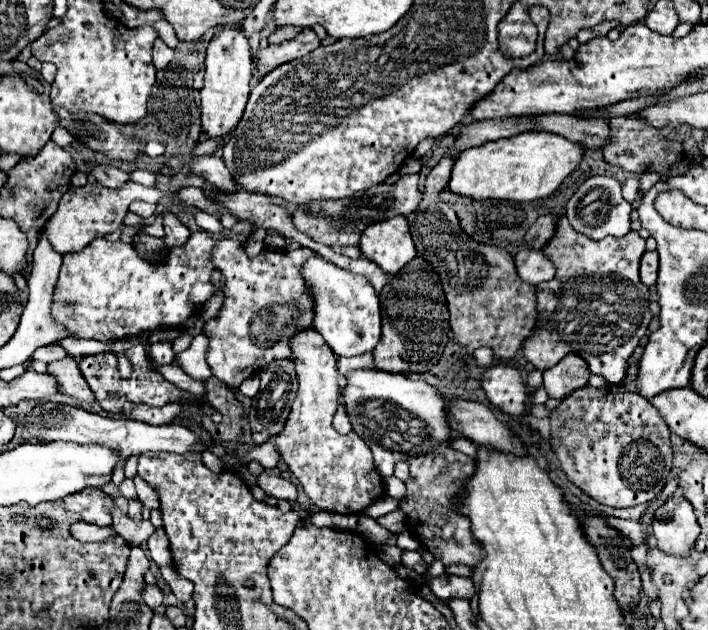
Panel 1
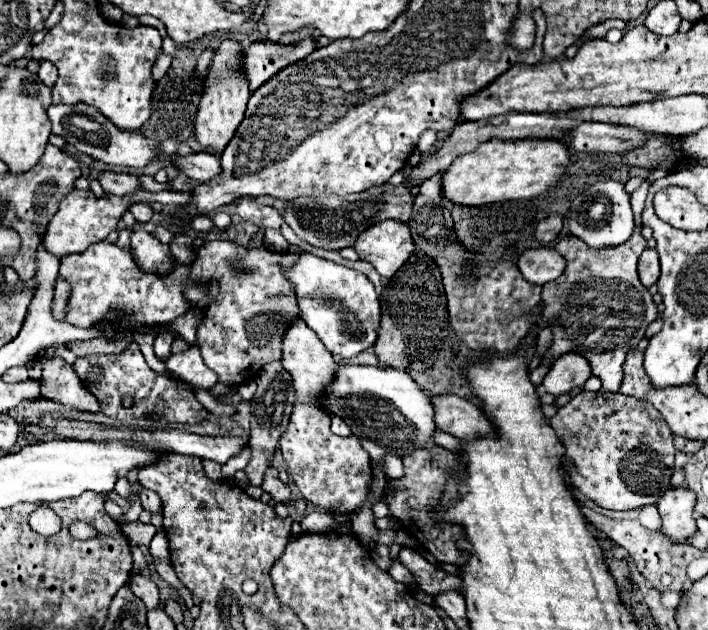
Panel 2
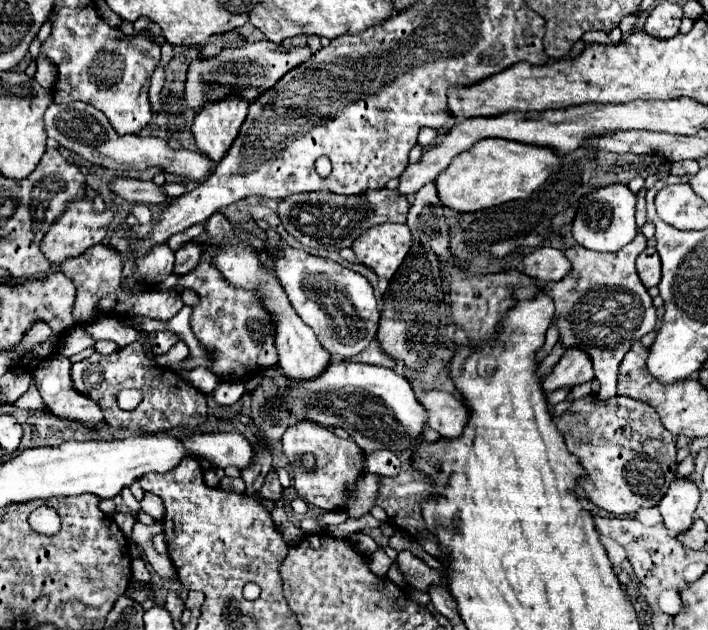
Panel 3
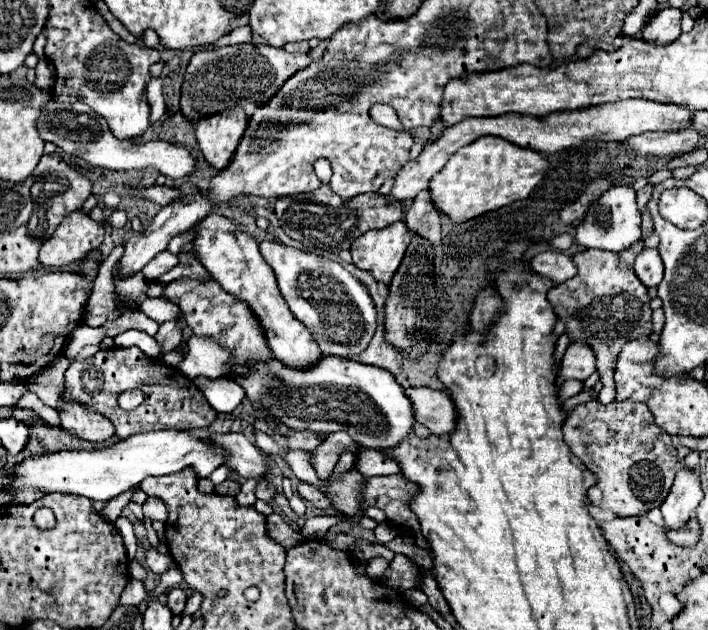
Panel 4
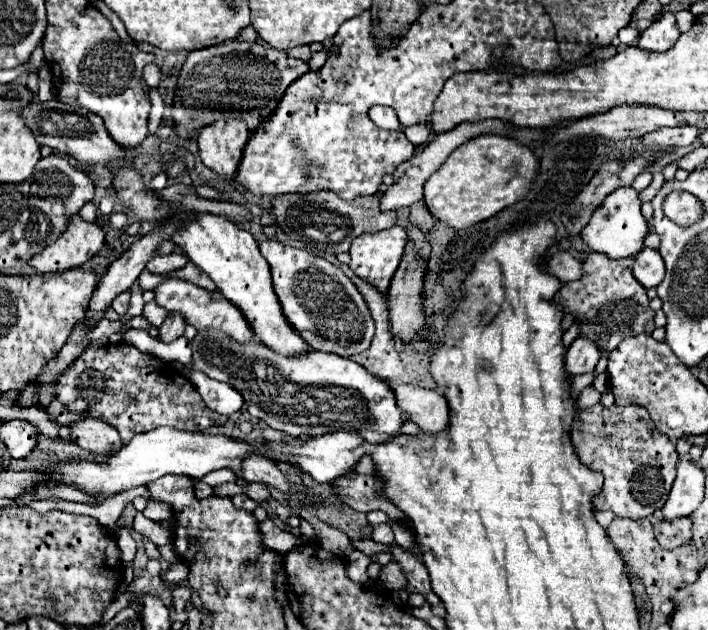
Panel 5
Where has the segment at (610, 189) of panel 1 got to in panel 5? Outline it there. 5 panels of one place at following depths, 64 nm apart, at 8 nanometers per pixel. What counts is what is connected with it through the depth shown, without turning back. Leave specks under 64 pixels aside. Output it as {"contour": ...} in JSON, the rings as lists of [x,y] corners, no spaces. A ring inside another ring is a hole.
{"contour":[[[618,188],[616,192],[612,192],[608,196],[608,200],[604,200],[604,204],[600,208],[596,208],[592,220],[580,234],[582,240],[594,252],[602,252],[612,260],[636,256],[644,246],[644,238],[648,236],[648,222],[642,216],[640,206],[642,204],[640,204],[638,192],[634,188]]]}

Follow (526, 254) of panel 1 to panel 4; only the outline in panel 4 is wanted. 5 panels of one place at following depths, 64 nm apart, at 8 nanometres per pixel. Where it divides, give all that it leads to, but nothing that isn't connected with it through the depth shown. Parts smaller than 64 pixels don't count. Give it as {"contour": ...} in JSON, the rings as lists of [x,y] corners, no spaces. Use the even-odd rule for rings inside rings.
{"contour":[[[548,250],[538,254],[532,262],[530,262],[532,270],[540,276],[546,276],[554,282],[566,282],[570,278],[576,276],[576,264],[572,262],[572,258],[560,250]]]}

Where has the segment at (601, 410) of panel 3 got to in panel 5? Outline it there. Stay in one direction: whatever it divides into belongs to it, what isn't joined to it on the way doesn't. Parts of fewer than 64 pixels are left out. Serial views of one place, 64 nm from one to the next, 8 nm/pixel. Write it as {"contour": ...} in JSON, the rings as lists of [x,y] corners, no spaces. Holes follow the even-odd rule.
{"contour":[[[596,404],[588,410],[578,410],[574,424],[572,424],[572,444],[576,448],[576,454],[580,460],[590,468],[604,474],[604,488],[594,498],[596,510],[610,510],[618,518],[630,518],[630,520],[642,520],[652,516],[656,510],[660,510],[668,498],[668,492],[672,488],[674,476],[676,476],[676,462],[678,454],[674,444],[668,440],[668,436],[656,432],[652,426],[652,420],[644,408],[636,406],[612,406],[604,408],[602,404]]]}

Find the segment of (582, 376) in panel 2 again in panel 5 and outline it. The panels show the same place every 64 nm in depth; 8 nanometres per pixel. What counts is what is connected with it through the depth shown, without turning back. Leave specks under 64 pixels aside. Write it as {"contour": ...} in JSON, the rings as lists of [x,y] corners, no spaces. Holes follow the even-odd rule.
{"contour":[[[578,336],[566,354],[566,370],[570,376],[586,374],[596,368],[596,362],[600,360],[600,348],[594,340],[586,336]]]}

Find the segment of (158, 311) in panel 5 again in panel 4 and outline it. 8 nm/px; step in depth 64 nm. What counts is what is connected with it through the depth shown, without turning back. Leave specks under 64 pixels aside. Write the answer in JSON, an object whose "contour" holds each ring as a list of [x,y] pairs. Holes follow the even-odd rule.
{"contour":[[[146,298],[146,300],[142,302],[140,310],[142,310],[148,318],[156,320],[158,324],[164,324],[164,322],[168,322],[168,320],[174,320],[174,318],[180,314],[180,310],[176,308],[176,304],[164,300],[164,298],[152,298],[152,300]]]}

